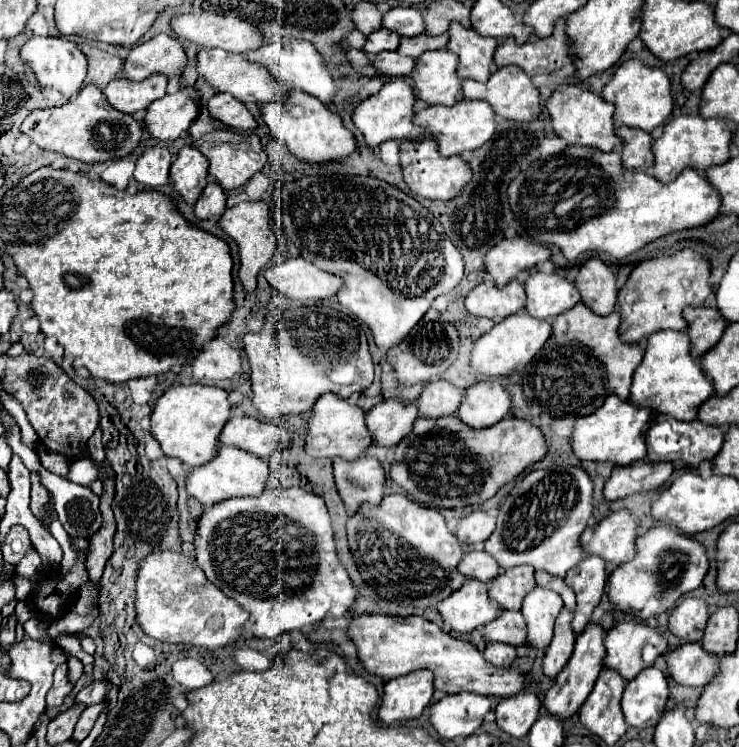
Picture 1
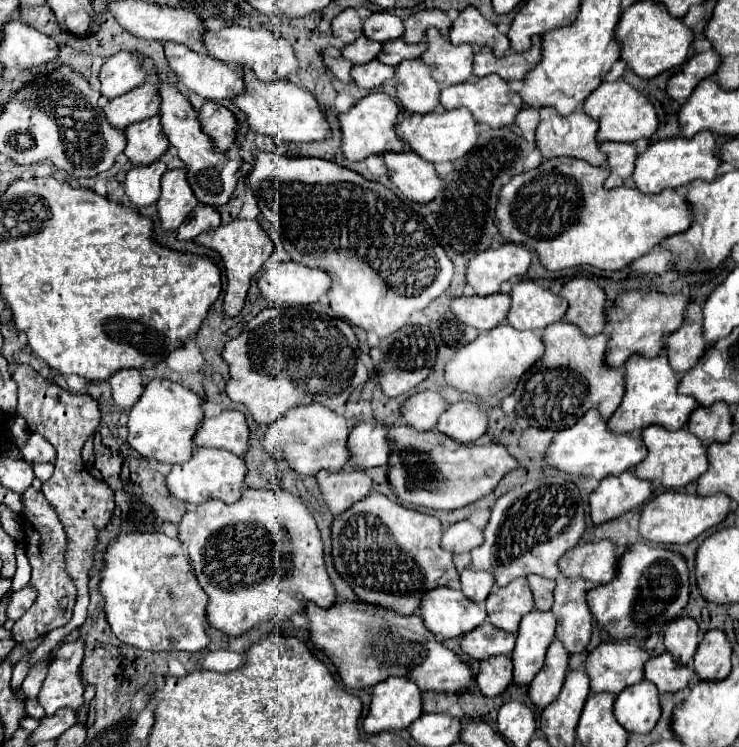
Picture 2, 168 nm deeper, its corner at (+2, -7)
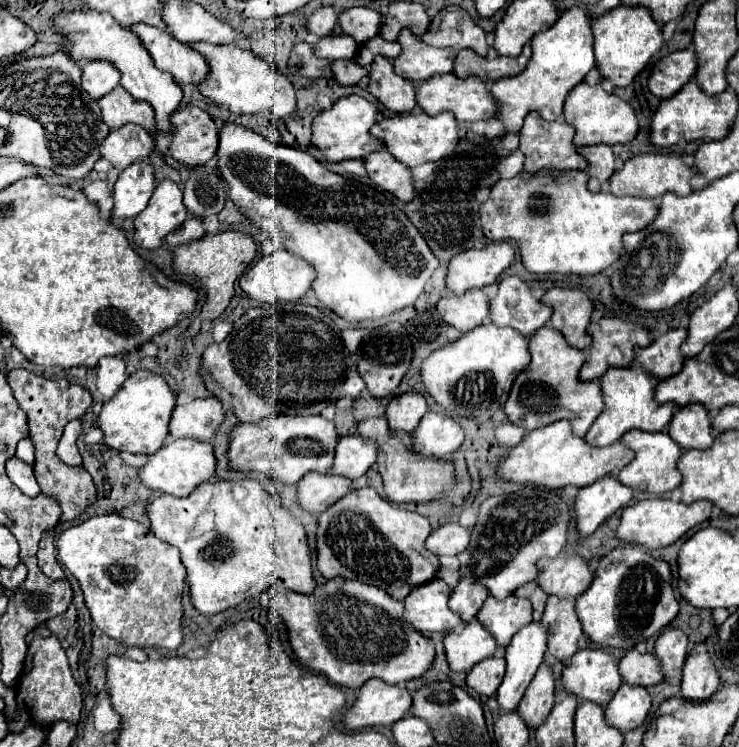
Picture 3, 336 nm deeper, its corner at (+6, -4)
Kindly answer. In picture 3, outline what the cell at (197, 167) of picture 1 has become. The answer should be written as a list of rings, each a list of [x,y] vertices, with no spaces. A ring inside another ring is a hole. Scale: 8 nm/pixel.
[[[162,180],[146,210],[134,218],[134,242],[144,250],[156,250],[168,232],[176,230],[186,220],[186,208],[182,204],[182,190],[172,180]]]

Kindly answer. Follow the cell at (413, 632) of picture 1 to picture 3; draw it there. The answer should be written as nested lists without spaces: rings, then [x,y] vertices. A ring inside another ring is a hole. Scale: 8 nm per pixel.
[[[332,578],[324,584],[318,584],[312,594],[298,594],[292,590],[276,588],[276,584],[270,586],[266,594],[270,596],[268,616],[272,610],[272,614],[276,612],[278,618],[284,622],[288,630],[290,648],[300,660],[300,664],[308,666],[314,672],[322,672],[338,686],[358,690],[368,678],[380,678],[388,684],[400,684],[412,678],[420,678],[432,666],[432,660],[434,660],[432,640],[416,632],[412,624],[408,624],[402,618],[404,604],[388,598],[388,594],[380,592],[380,588],[372,588],[356,580]]]

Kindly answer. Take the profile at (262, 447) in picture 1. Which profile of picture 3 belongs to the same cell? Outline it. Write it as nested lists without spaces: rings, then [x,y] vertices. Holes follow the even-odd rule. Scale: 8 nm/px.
[[[198,398],[190,404],[176,404],[168,424],[170,438],[196,438],[210,442],[212,432],[224,420],[224,410],[216,398]]]

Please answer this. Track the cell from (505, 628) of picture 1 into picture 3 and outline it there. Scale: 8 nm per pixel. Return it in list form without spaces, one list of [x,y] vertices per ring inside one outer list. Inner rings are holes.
[[[478,620],[462,624],[444,636],[446,660],[452,672],[468,672],[474,664],[492,656],[496,648],[496,640]]]

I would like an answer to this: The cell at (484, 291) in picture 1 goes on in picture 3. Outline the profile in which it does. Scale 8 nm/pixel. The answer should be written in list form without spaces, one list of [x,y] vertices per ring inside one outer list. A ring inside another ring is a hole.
[[[472,288],[462,296],[446,296],[436,304],[442,320],[460,332],[468,332],[476,326],[482,326],[488,320],[488,298],[482,290]]]

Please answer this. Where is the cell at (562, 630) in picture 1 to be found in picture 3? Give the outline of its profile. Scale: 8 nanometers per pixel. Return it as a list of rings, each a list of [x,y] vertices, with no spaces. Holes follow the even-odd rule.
[[[542,664],[540,672],[536,672],[516,712],[528,728],[538,728],[548,718],[552,706],[554,706],[554,676],[550,666]]]

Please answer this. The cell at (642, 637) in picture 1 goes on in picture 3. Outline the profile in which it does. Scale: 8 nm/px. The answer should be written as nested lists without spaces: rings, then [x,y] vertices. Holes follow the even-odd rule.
[[[578,650],[570,658],[570,666],[562,670],[562,688],[580,702],[590,700],[604,706],[622,684],[616,664],[618,660],[606,650]]]

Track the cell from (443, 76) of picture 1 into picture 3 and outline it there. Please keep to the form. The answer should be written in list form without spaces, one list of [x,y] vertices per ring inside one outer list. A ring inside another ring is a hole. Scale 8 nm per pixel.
[[[376,56],[370,70],[368,70],[368,86],[366,90],[382,102],[388,110],[404,114],[414,110],[416,96],[414,96],[414,84],[410,80],[404,80],[402,76],[396,76],[392,68],[392,60],[384,56]]]

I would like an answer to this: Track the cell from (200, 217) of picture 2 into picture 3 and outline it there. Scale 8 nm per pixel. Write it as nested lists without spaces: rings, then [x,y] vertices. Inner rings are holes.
[[[190,216],[180,228],[176,228],[176,232],[170,232],[166,236],[166,242],[170,248],[180,246],[180,244],[188,244],[194,240],[200,240],[204,236],[204,228],[202,228],[202,220],[196,220],[196,216]]]

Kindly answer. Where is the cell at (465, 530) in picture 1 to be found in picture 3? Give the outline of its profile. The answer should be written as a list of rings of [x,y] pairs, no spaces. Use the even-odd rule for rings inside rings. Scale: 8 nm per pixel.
[[[444,524],[426,538],[426,548],[436,556],[456,556],[468,548],[468,542],[470,530],[462,528],[460,524]]]

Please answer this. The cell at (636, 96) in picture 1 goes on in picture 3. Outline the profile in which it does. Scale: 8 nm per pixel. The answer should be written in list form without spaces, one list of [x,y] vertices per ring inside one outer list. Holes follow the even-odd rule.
[[[578,84],[572,88],[564,102],[564,122],[574,126],[576,136],[574,144],[580,146],[594,146],[594,144],[618,144],[618,142],[630,142],[638,132],[638,120],[634,110],[618,96],[604,92],[604,88]]]

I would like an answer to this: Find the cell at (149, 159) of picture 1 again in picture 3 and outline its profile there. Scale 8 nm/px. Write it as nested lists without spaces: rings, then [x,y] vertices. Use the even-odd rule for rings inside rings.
[[[134,162],[122,170],[112,192],[112,218],[136,218],[146,208],[154,188],[156,176],[148,162]]]

